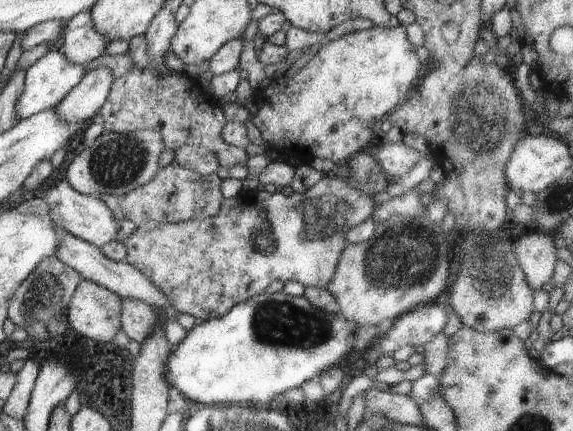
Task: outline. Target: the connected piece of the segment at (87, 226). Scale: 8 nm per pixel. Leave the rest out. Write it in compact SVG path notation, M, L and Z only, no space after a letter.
M66 179L58 180L52 183L48 191L43 191L41 196L44 196L49 205L50 220L73 234L75 237L80 237L82 240L102 248L105 244L112 242L116 238L119 229L119 221L116 220L109 206L98 196L86 195L79 193Z

